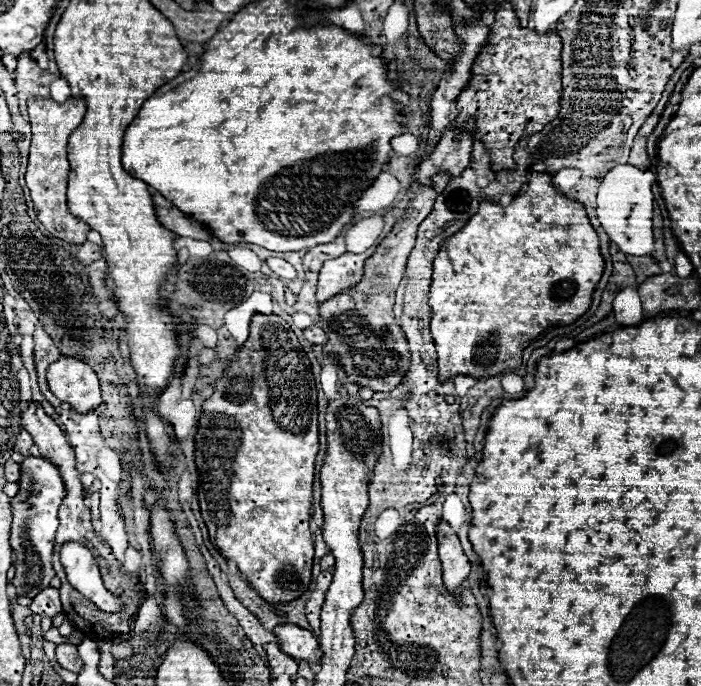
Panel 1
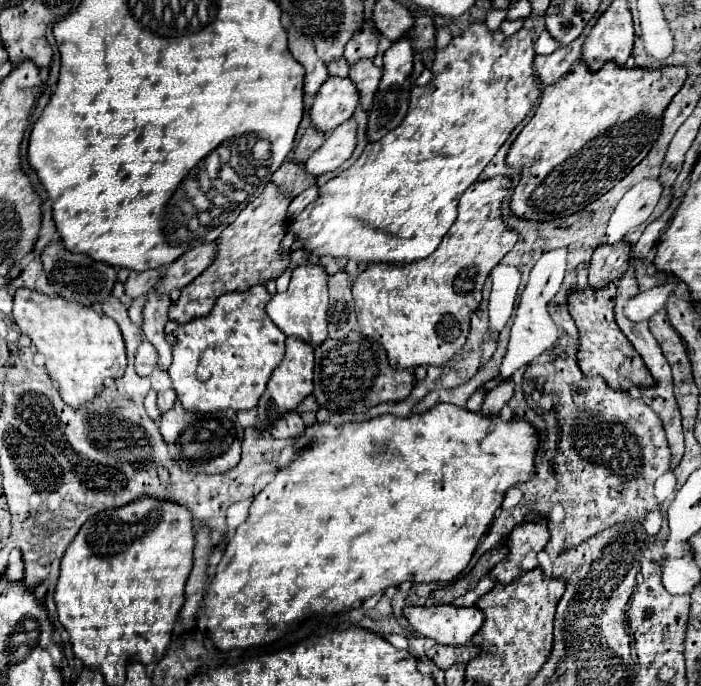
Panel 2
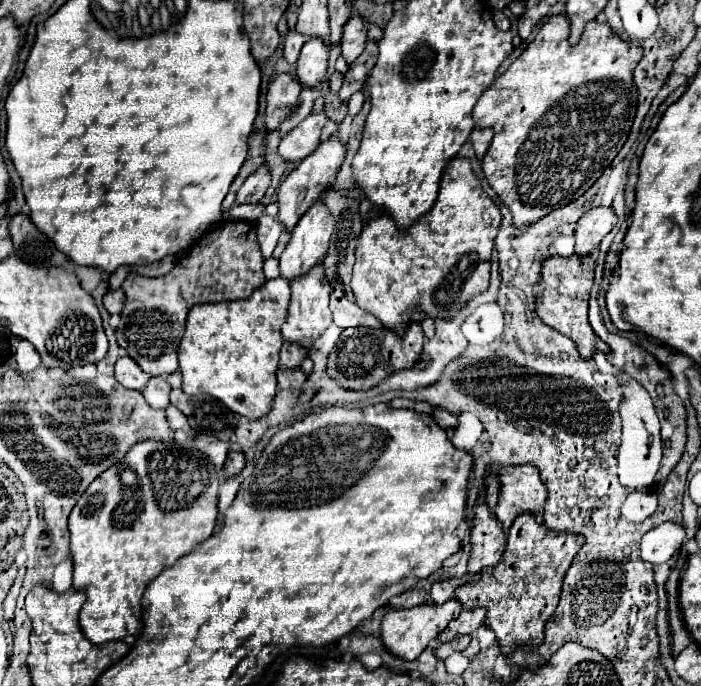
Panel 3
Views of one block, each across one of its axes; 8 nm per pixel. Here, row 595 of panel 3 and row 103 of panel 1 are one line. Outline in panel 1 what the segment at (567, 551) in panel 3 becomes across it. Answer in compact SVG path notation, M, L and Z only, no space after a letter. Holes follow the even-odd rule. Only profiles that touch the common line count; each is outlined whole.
M504 2L498 6L494 24L490 26L490 36L484 52L476 58L476 64L472 66L472 80L470 86L460 94L460 100L456 100L456 126L462 128L464 122L474 120L474 136L482 140L486 152L492 160L492 170L514 170L516 162L512 158L514 146L518 140L526 134L540 132L550 120L554 120L560 112L560 96L562 96L562 40L556 34L540 36L538 32L532 32L528 28L522 28L514 8Z

